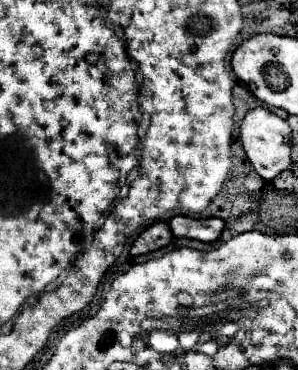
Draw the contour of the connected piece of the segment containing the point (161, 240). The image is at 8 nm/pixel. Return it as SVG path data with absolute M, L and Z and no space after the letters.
M154 223L146 227L134 241L130 253L148 253L166 247L172 241L172 231L166 223Z

